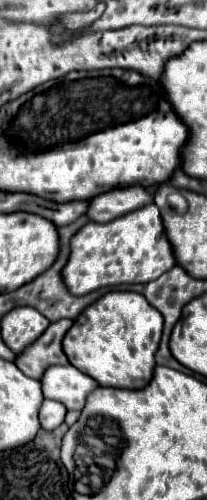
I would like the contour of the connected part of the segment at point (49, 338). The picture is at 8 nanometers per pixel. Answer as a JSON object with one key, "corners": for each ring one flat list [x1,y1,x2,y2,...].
{"corners":[[70,319,50,323,50,327,16,357,16,367,32,379,42,379,50,365,68,365,68,359,62,351,62,339,70,327]]}

